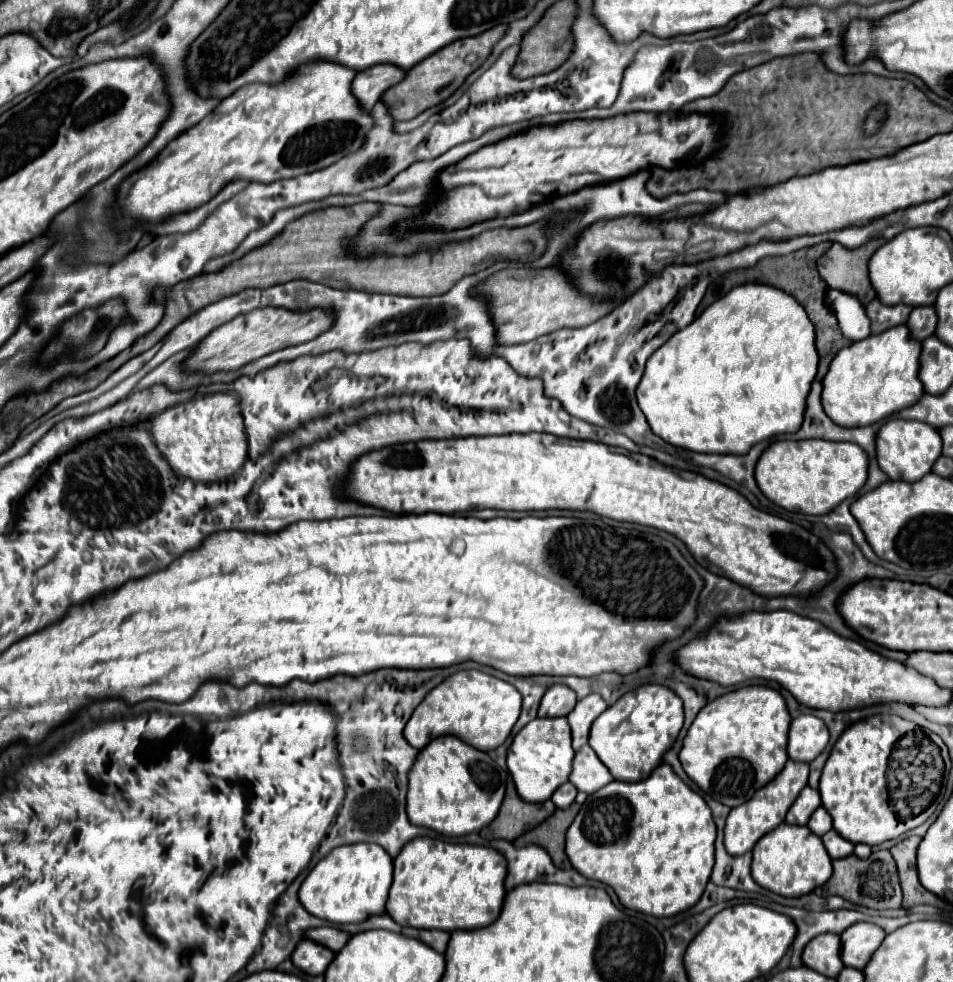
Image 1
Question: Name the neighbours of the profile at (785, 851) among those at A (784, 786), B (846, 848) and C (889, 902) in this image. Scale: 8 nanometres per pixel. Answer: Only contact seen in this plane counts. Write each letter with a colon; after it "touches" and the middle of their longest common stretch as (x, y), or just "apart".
A: touches (767, 832)
B: touches (825, 848)
C: touches (831, 873)

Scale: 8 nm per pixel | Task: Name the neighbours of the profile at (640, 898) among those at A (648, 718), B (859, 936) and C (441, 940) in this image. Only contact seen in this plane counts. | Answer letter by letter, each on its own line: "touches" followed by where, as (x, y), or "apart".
A: touches (638, 780)
B: apart
C: apart

